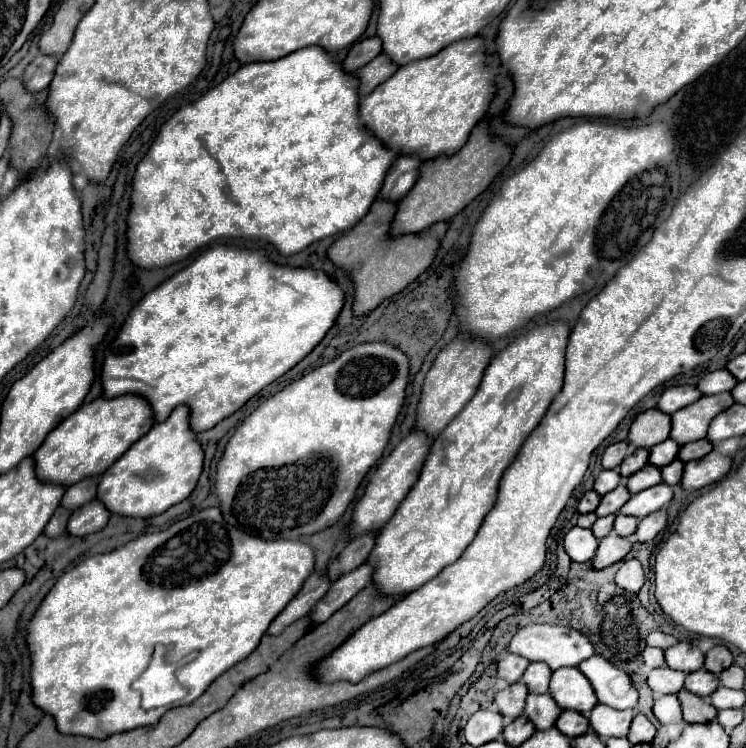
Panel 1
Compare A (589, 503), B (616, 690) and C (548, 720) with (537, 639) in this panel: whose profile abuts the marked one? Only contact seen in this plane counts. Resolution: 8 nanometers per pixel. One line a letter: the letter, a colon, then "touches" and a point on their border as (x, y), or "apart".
A: apart
B: touches (586, 659)
C: apart

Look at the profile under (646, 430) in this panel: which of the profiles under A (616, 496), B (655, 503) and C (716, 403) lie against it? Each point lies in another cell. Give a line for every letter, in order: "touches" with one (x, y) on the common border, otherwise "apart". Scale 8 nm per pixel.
A: apart
B: apart
C: touches (670, 425)

